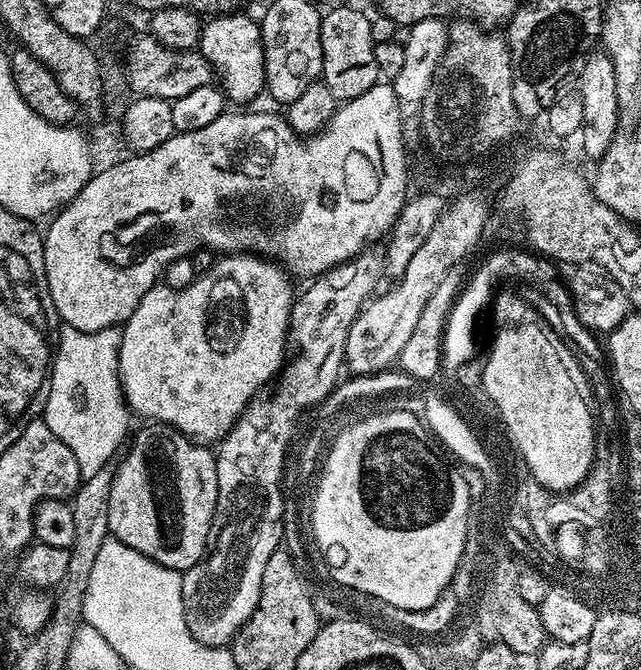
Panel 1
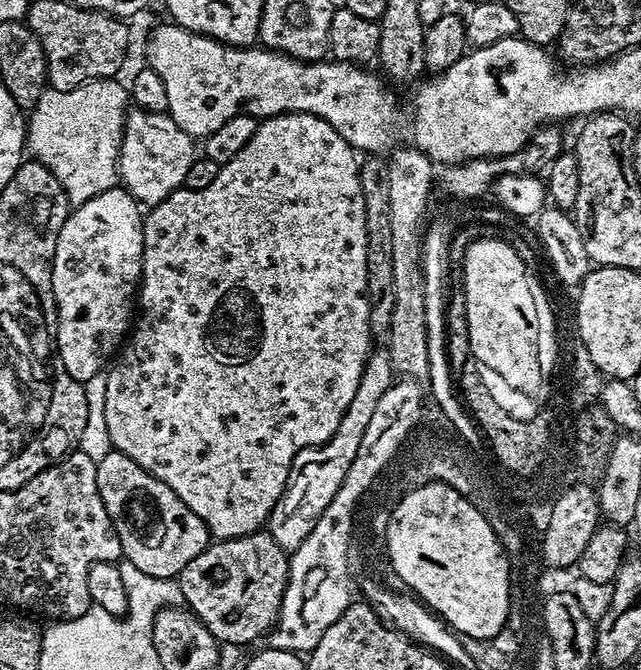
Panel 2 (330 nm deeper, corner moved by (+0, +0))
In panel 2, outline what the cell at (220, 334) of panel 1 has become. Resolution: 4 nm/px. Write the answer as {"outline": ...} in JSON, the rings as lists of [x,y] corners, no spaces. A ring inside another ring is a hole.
{"outline":[[[283,112],[277,116],[261,119],[257,123],[256,129],[252,131],[252,137],[244,143],[242,150],[238,150],[238,154],[234,154],[230,162],[220,165],[218,178],[214,178],[210,186],[202,190],[179,188],[177,192],[170,193],[162,202],[151,205],[149,212],[152,213],[143,217],[144,275],[140,278],[138,289],[138,319],[126,343],[119,349],[114,363],[106,372],[106,426],[110,430],[110,442],[113,449],[126,454],[126,458],[138,462],[138,466],[142,466],[142,470],[146,470],[154,478],[166,482],[166,486],[170,486],[170,490],[174,490],[174,494],[178,494],[178,498],[182,498],[182,502],[186,502],[186,506],[190,506],[190,510],[194,510],[194,514],[202,518],[202,522],[216,540],[233,540],[239,536],[248,536],[252,532],[261,531],[267,525],[268,515],[274,510],[278,498],[282,498],[282,490],[288,481],[292,459],[302,450],[316,448],[332,437],[334,430],[338,430],[338,422],[342,422],[342,414],[346,414],[350,401],[354,398],[355,391],[358,390],[364,364],[373,347],[371,344],[374,341],[374,335],[368,325],[369,304],[366,297],[366,205],[363,202],[363,179],[356,156],[358,157],[357,149],[351,148],[346,138],[342,138],[342,134],[338,134],[338,130],[334,130],[334,126],[330,126],[322,118],[305,112]]]}

